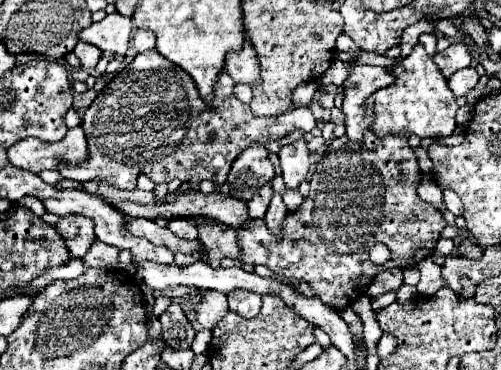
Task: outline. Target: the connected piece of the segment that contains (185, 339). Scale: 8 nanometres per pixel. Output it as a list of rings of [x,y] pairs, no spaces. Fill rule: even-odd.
[[[172,302],[168,306],[168,310],[158,316],[158,320],[162,322],[162,334],[164,334],[164,338],[166,338],[166,342],[172,348],[190,348],[192,346],[196,330],[192,328],[192,324],[186,318],[184,310],[180,308],[180,304]]]

